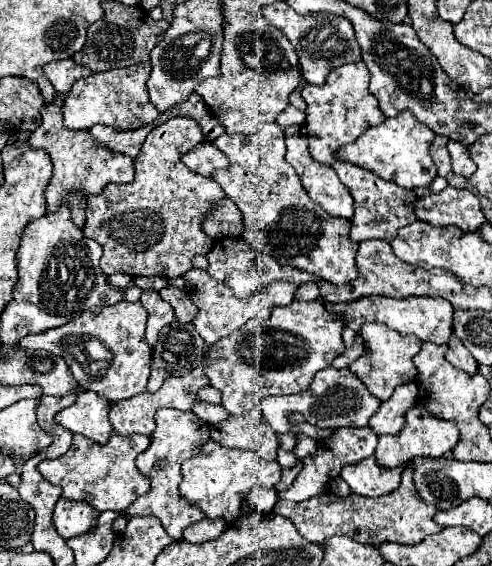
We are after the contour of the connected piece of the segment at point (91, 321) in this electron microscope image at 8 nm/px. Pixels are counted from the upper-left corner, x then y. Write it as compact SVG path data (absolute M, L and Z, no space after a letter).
M121 300L113 306L89 308L79 318L73 318L61 328L51 328L41 334L29 334L19 340L19 348L47 350L51 354L63 356L83 390L93 390L99 396L105 396L109 402L119 402L145 392L151 356L145 340L145 324L145 308L139 302L129 304Z

